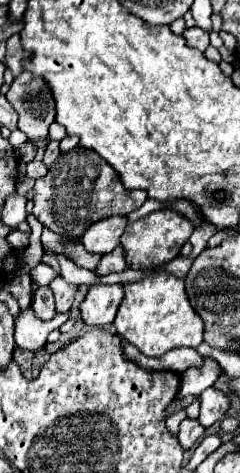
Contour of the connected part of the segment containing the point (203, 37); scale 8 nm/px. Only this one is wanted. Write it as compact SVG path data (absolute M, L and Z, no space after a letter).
M190 27L184 31L184 39L190 47L198 49L198 51L206 51L208 47L208 31L200 29L200 27Z

